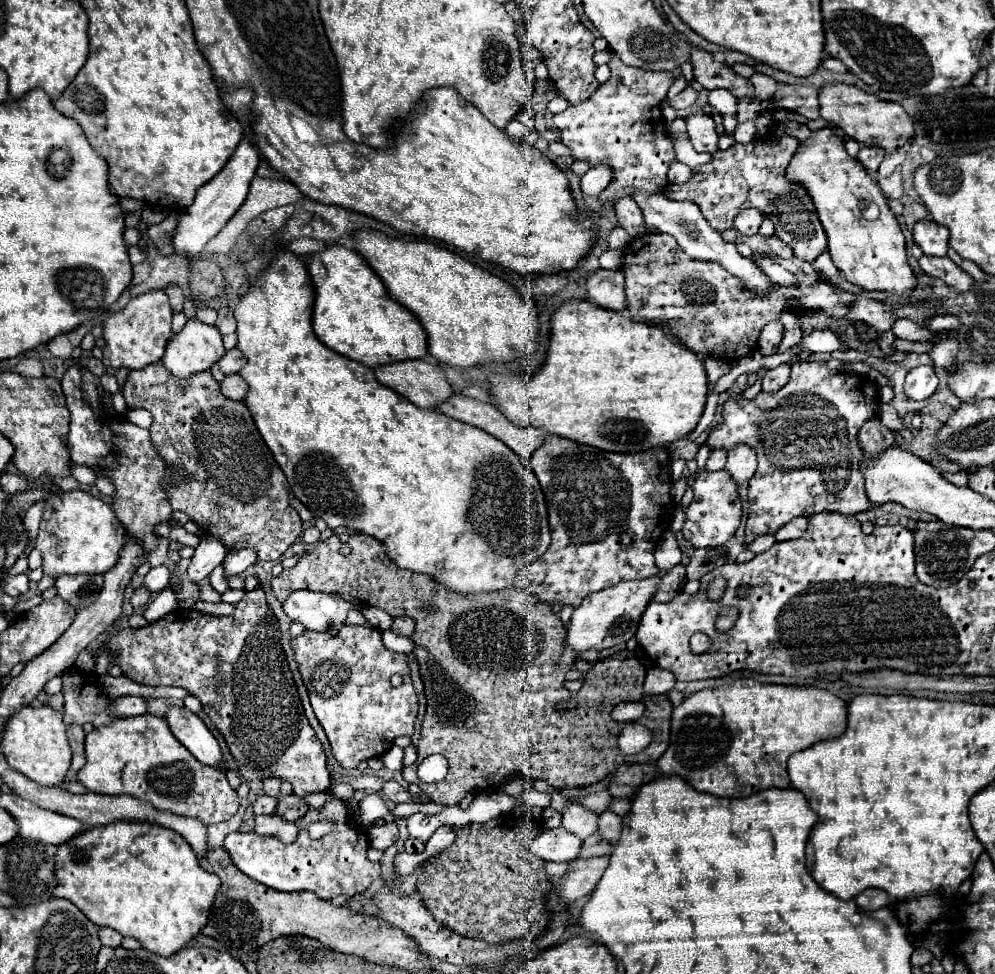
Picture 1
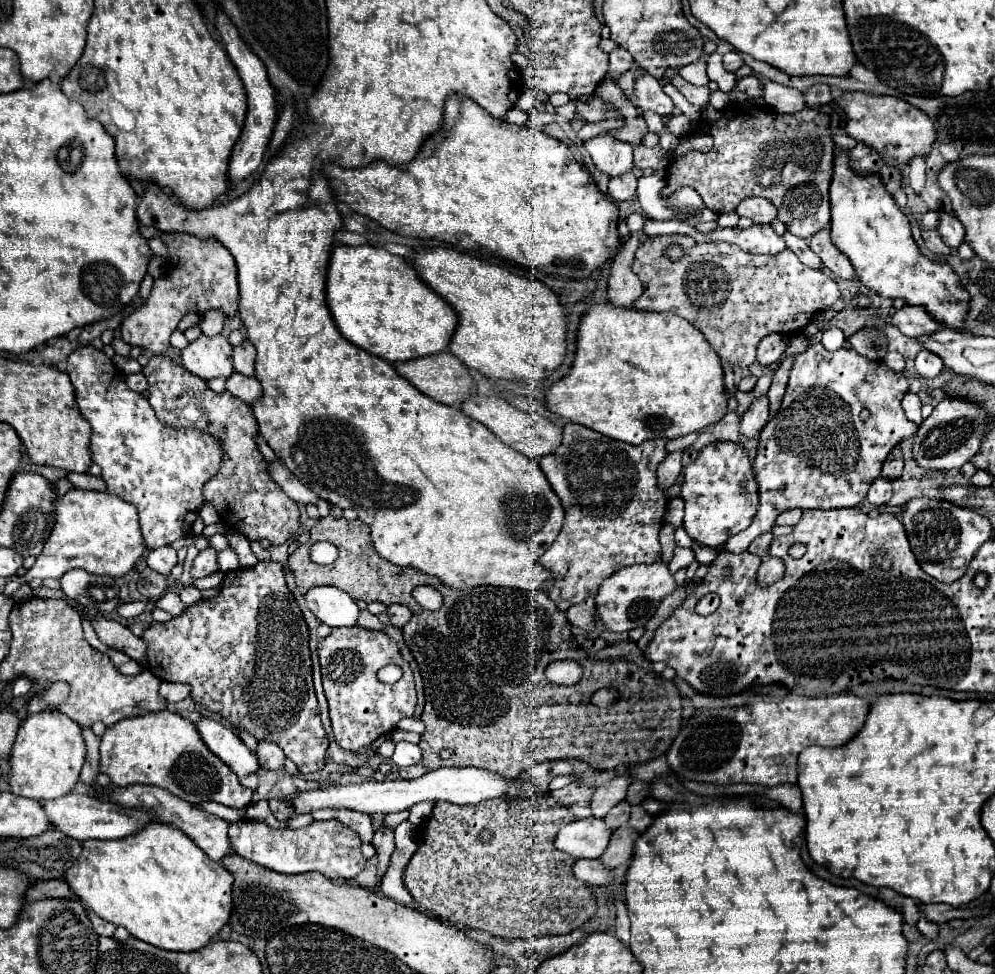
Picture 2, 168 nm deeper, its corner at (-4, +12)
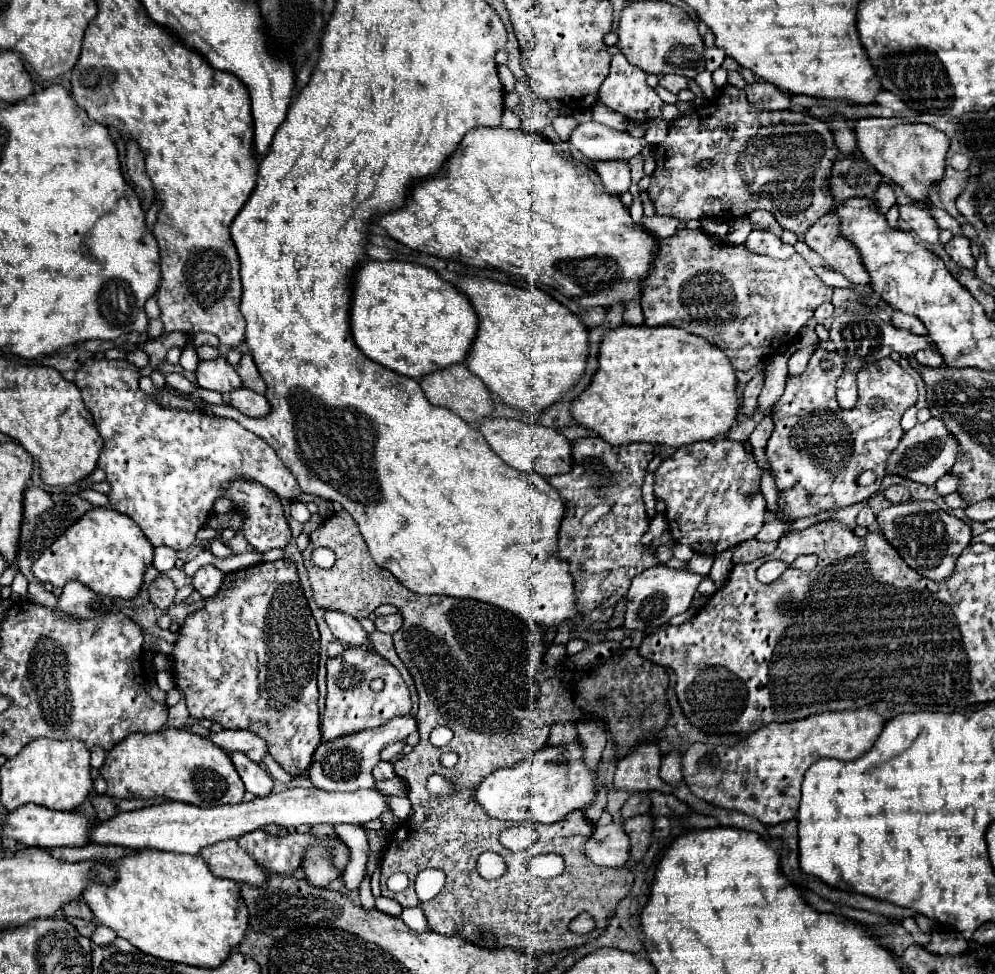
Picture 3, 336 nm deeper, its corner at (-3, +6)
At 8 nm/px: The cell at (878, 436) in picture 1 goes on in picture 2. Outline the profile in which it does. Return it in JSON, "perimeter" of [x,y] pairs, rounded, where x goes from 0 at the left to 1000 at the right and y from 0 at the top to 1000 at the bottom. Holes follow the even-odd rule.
{"perimeter":[[[902,456],[902,458],[893,464],[893,468],[891,468],[889,476],[887,476],[885,487],[887,487],[887,489],[895,489],[895,491],[904,491],[906,485],[908,485],[908,466],[906,466],[906,456]]]}

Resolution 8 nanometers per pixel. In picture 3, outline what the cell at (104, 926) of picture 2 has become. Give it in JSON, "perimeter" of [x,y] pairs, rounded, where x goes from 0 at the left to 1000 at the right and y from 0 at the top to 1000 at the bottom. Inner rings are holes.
{"perimeter":[[[74,943],[74,945],[72,945],[72,951],[74,951],[82,961],[86,961],[86,963],[88,963],[88,961],[92,961],[92,957],[96,955],[96,951],[98,951],[98,949],[96,949],[96,947],[86,947],[86,945]]]}

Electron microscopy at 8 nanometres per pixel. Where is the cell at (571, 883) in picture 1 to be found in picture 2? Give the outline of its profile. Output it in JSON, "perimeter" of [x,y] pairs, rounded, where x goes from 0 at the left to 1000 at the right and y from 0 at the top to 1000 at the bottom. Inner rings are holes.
{"perimeter":[[[628,846],[626,850],[620,850],[612,862],[612,869],[608,873],[608,877],[604,881],[600,881],[608,891],[616,893],[624,887],[630,887],[634,877],[636,877],[636,867],[638,867],[638,860],[642,856],[640,854],[634,854],[634,848]]]}

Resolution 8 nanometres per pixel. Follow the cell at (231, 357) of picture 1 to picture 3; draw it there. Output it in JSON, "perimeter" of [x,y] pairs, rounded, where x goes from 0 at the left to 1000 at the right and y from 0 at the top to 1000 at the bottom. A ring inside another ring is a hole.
{"perimeter":[[[251,363],[243,366],[241,374],[237,376],[237,382],[241,384],[241,388],[243,388],[247,398],[251,398],[251,400],[255,400],[259,405],[267,402],[267,392],[263,390],[263,386],[261,386],[261,382],[259,382],[259,378],[257,378],[257,374],[255,374]]]}

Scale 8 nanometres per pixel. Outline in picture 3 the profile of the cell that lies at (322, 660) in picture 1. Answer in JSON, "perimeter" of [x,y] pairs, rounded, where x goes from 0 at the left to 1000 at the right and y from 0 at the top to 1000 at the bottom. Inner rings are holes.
{"perimeter":[[[348,665],[348,669],[342,676],[330,678],[330,715],[322,743],[326,760],[340,758],[344,754],[354,754],[356,749],[370,749],[376,745],[384,745],[384,741],[390,741],[394,733],[412,733],[412,727],[414,727],[412,713],[402,690],[382,671],[374,671],[372,667]],[[376,696],[384,696],[388,700],[382,713],[372,708],[372,700]]]}

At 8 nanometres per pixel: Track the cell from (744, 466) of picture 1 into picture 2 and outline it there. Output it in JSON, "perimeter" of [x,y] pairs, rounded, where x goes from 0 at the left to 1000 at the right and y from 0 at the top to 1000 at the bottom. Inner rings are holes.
{"perimeter":[[[765,407],[747,425],[745,441],[743,441],[745,448],[751,448],[751,450],[761,448],[767,441],[767,437],[771,435],[771,431],[773,431],[773,415],[771,415],[771,407]]]}

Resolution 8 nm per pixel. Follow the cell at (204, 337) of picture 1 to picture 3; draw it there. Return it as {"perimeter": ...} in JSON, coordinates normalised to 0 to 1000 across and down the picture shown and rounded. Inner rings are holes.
{"perimeter":[[[225,366],[211,372],[201,372],[197,378],[197,390],[201,398],[217,400],[221,405],[233,402],[243,396],[239,382],[225,370]]]}

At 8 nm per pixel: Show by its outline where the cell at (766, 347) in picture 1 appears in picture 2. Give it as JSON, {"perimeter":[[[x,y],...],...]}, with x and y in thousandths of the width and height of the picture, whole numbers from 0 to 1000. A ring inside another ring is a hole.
{"perimeter":[[[777,341],[777,343],[769,345],[769,349],[763,351],[761,370],[763,370],[767,376],[777,374],[777,372],[783,372],[789,359],[791,359],[791,345]]]}

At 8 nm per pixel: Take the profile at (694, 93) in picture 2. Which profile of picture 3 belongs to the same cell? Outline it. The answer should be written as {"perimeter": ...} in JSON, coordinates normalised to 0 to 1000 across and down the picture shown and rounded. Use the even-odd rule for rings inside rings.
{"perimeter":[[[667,76],[667,78],[663,78],[663,88],[667,88],[669,92],[673,92],[675,97],[681,97],[683,92],[691,90],[689,84],[691,82],[685,80],[685,78],[681,78],[681,76]]]}

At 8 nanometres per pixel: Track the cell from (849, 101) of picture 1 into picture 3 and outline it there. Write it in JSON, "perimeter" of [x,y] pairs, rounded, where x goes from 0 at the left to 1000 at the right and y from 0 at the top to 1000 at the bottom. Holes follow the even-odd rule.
{"perimeter":[[[905,121],[860,123],[858,136],[862,154],[886,181],[903,189],[919,207],[927,211],[935,209],[935,193],[947,185],[951,172],[951,156],[955,152],[955,142],[951,138],[931,127],[911,127]]]}

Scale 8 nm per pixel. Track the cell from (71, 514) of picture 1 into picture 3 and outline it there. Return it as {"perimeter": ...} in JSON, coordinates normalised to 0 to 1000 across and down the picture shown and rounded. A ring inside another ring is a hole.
{"perimeter":[[[92,522],[90,528],[84,528],[42,567],[42,571],[32,579],[32,587],[38,595],[50,598],[58,604],[78,595],[96,610],[133,616],[141,610],[145,587],[153,579],[153,571],[155,563],[143,544],[139,544],[137,536],[131,536],[131,532],[111,522]]]}

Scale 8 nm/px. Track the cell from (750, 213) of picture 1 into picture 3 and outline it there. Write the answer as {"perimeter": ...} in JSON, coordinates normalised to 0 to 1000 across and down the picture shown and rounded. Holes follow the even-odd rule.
{"perimeter":[[[758,216],[756,220],[752,220],[752,226],[756,228],[758,236],[772,236],[772,238],[776,238],[780,242],[786,240],[786,232],[782,232],[780,224],[770,216]]]}

